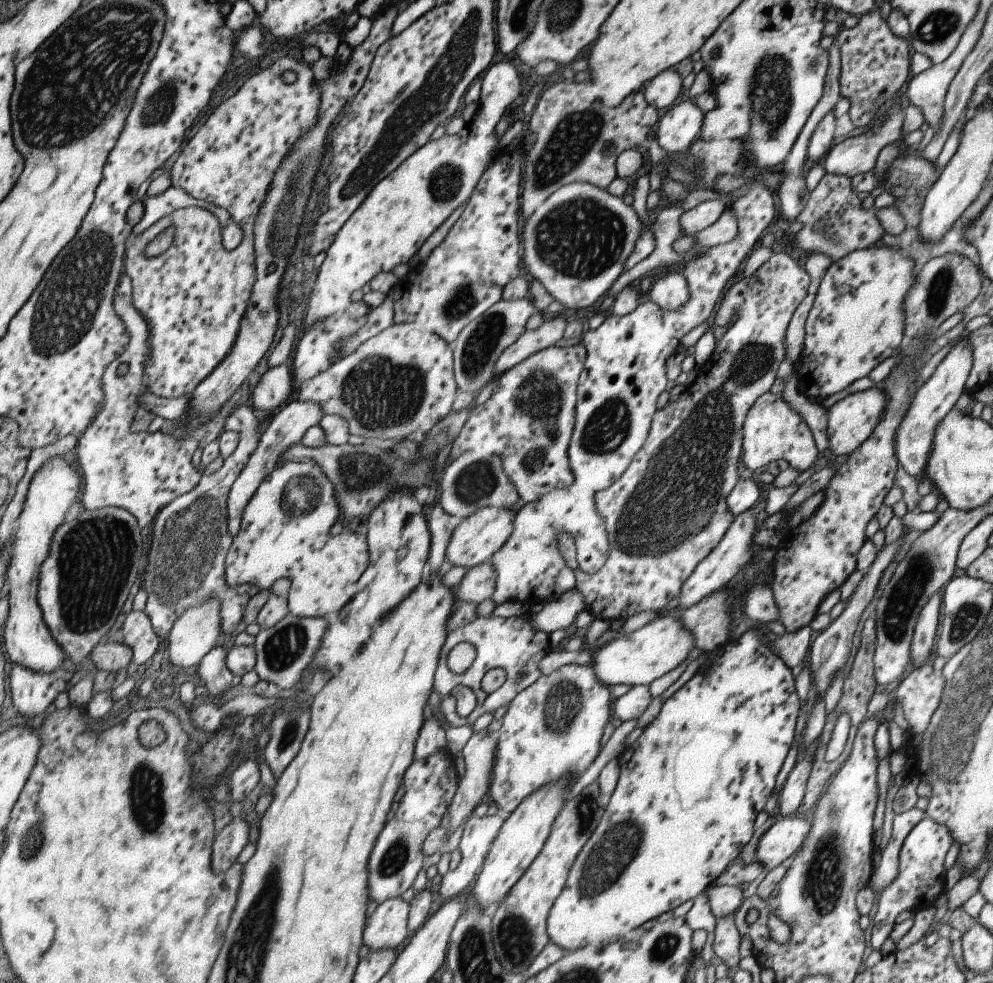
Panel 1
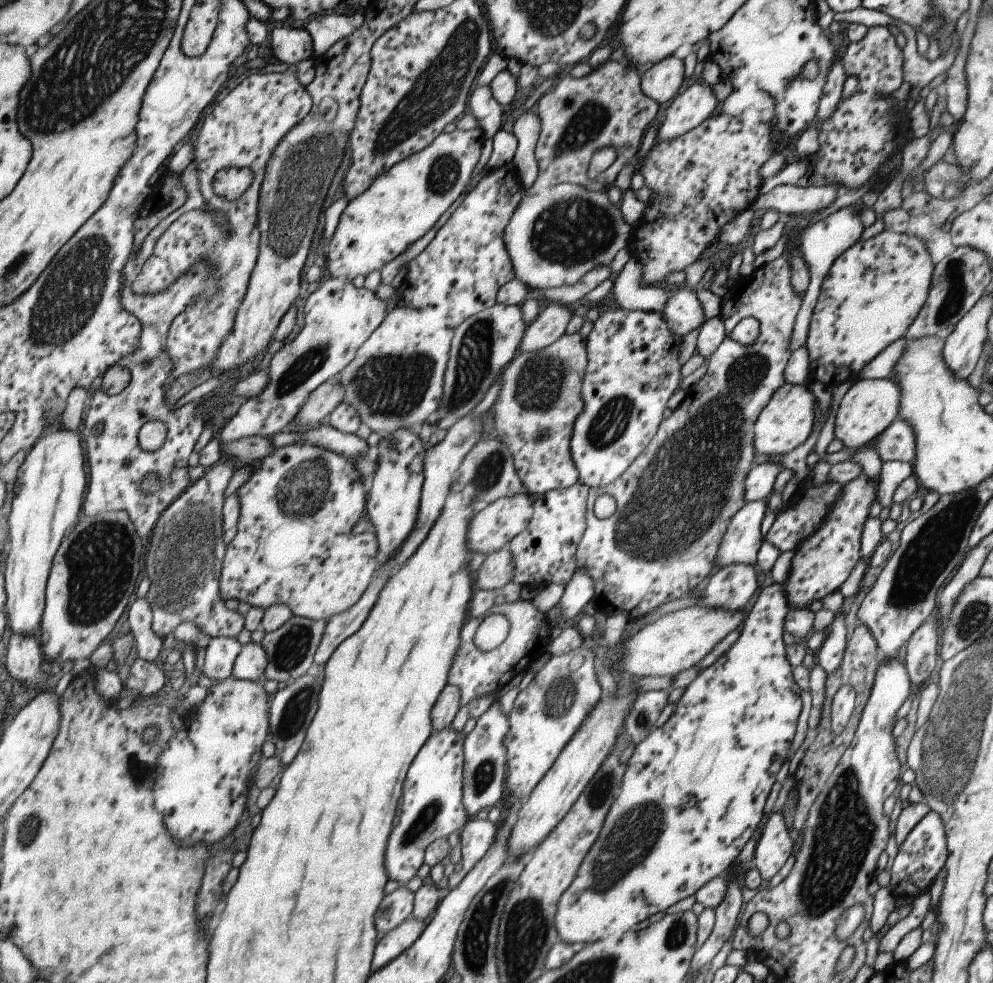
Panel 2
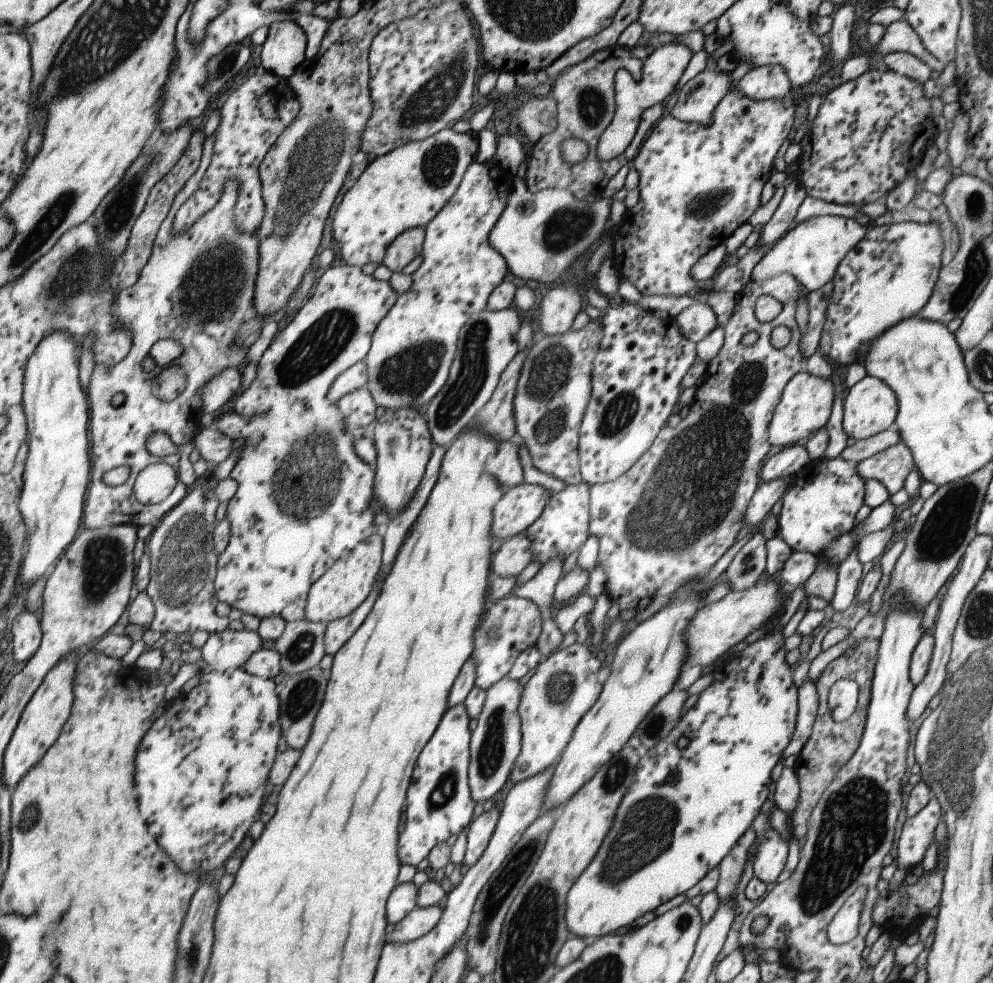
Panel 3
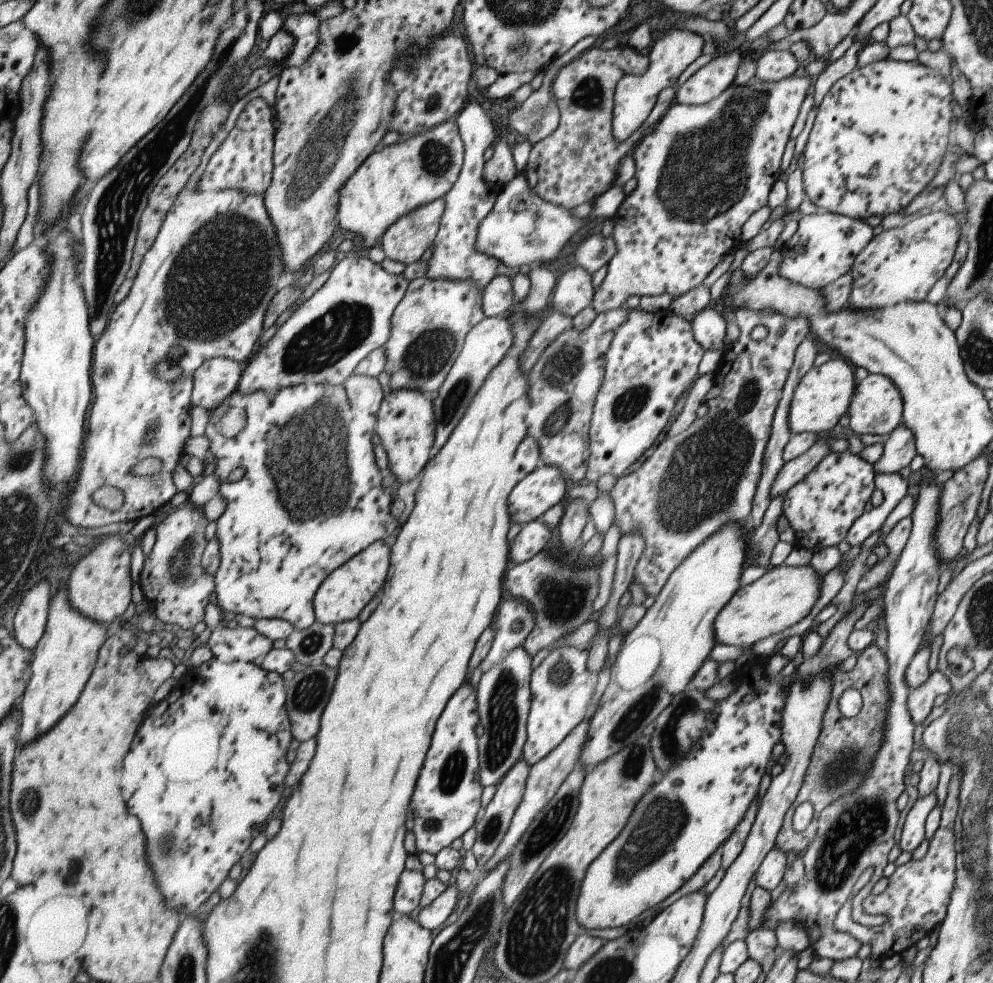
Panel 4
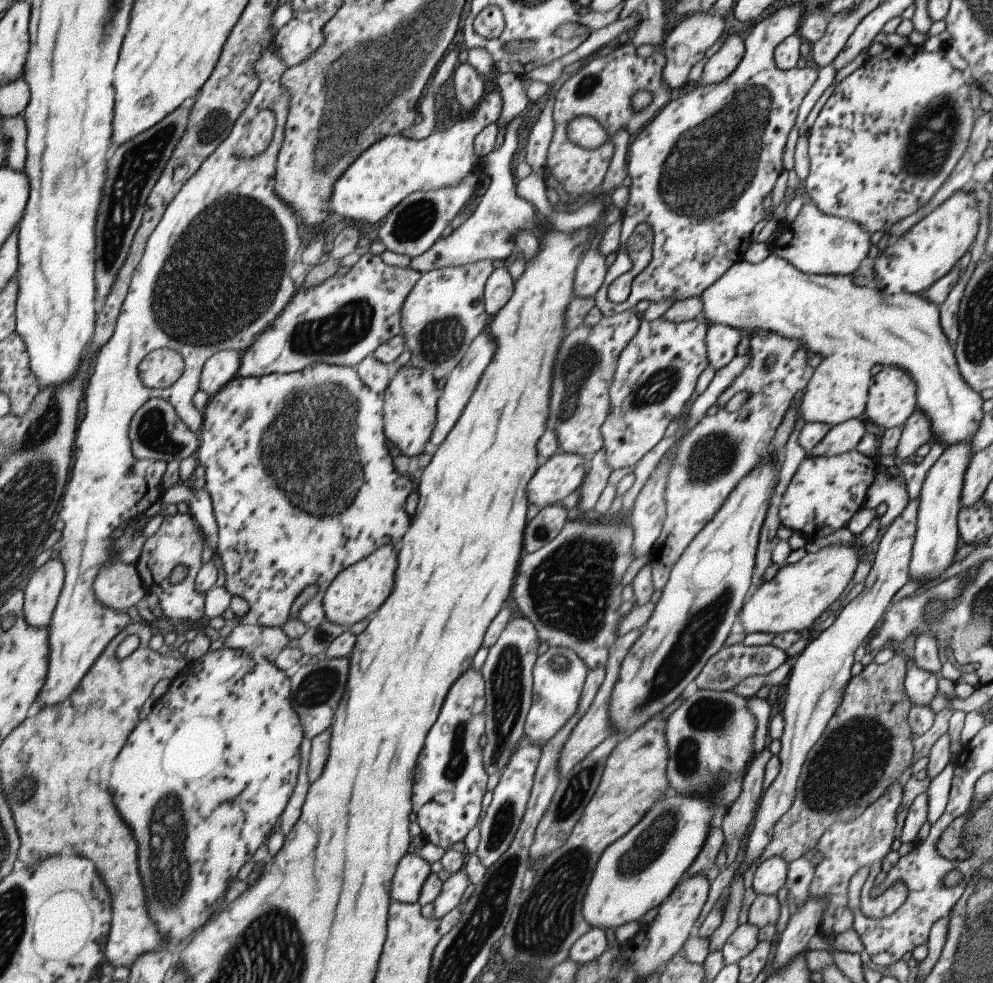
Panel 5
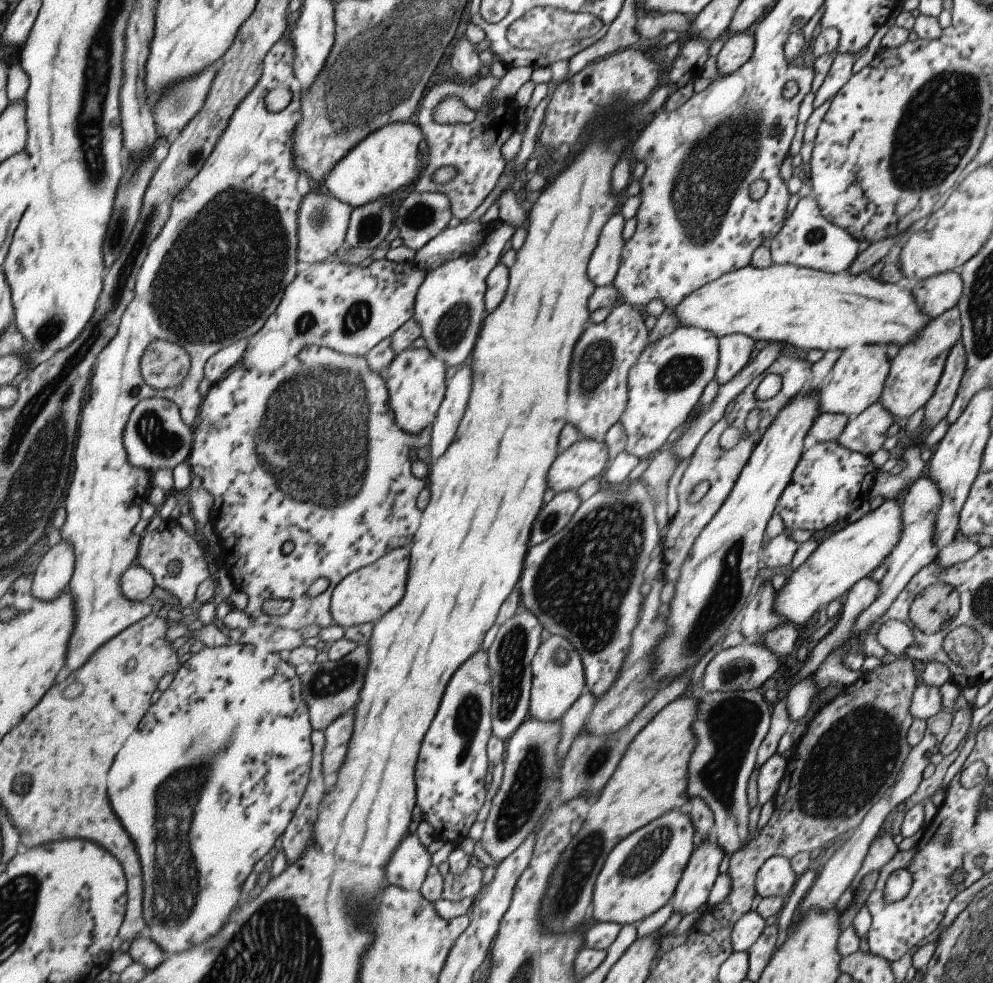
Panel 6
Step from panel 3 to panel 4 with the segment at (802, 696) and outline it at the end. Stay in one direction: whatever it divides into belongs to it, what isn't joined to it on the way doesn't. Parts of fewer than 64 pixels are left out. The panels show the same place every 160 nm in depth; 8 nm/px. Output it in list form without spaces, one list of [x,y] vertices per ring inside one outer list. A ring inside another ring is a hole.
[[[860,603],[854,607],[851,605],[843,618],[828,631],[819,650],[811,658],[802,660],[795,670],[795,677],[803,677],[804,681],[808,681],[823,667],[840,665],[841,661],[847,657],[855,657],[855,652],[849,650],[846,640],[853,630],[853,623],[861,617],[866,608],[867,603]]]

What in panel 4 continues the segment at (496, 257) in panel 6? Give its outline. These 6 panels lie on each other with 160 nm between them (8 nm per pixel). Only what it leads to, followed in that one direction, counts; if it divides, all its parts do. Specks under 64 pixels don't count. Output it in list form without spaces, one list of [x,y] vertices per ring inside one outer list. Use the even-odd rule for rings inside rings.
[[[427,276],[410,282],[410,288],[394,312],[392,335],[384,346],[391,373],[391,390],[439,390],[445,375],[465,344],[466,334],[482,320],[482,289],[471,279],[433,280]]]

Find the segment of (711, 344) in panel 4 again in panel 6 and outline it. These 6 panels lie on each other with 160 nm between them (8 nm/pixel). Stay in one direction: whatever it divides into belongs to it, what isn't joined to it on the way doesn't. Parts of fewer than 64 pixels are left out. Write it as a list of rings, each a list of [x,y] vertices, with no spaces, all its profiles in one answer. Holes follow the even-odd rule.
[[[745,335],[718,338],[718,363],[714,379],[718,385],[729,382],[748,362],[755,341]]]

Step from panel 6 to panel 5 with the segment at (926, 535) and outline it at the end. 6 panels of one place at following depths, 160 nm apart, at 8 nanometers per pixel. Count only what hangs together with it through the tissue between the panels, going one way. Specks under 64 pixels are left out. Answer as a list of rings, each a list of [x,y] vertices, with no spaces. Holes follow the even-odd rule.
[[[918,496],[912,498],[903,510],[888,524],[889,527],[880,536],[877,550],[873,554],[870,571],[864,578],[865,586],[846,604],[837,614],[832,624],[821,631],[817,638],[808,639],[805,648],[798,654],[797,659],[790,666],[789,679],[785,686],[785,705],[779,716],[783,717],[784,727],[780,736],[780,750],[778,759],[780,769],[773,782],[761,795],[760,805],[753,817],[752,829],[748,834],[745,858],[735,873],[743,873],[746,865],[760,857],[764,846],[771,840],[772,830],[780,816],[791,806],[800,770],[806,754],[813,743],[821,736],[827,721],[841,702],[844,686],[852,677],[849,669],[853,662],[853,652],[867,638],[867,634],[875,628],[881,620],[893,594],[910,580],[908,564],[910,561],[912,544],[916,533],[916,514]]]

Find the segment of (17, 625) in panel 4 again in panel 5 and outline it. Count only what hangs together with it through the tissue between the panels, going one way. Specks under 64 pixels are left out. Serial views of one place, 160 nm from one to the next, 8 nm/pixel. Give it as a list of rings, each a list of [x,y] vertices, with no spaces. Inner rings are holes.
[[[61,557],[48,559],[28,580],[23,614],[36,627],[49,627],[64,584],[66,566]]]

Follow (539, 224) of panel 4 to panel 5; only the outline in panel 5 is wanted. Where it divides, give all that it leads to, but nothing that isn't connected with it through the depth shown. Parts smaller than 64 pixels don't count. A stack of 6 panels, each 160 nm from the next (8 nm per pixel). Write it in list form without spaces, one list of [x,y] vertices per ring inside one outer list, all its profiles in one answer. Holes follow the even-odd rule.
[[[522,114],[511,116],[503,127],[504,139],[499,147],[493,148],[486,155],[478,157],[477,165],[485,176],[489,177],[489,184],[484,193],[477,200],[474,211],[456,229],[439,240],[425,254],[416,256],[409,266],[420,273],[428,273],[443,267],[454,267],[471,264],[478,260],[501,260],[513,252],[514,236],[519,231],[533,228],[533,206],[529,201],[515,195],[513,177],[509,169],[511,156],[517,148],[517,133],[521,126]]]

